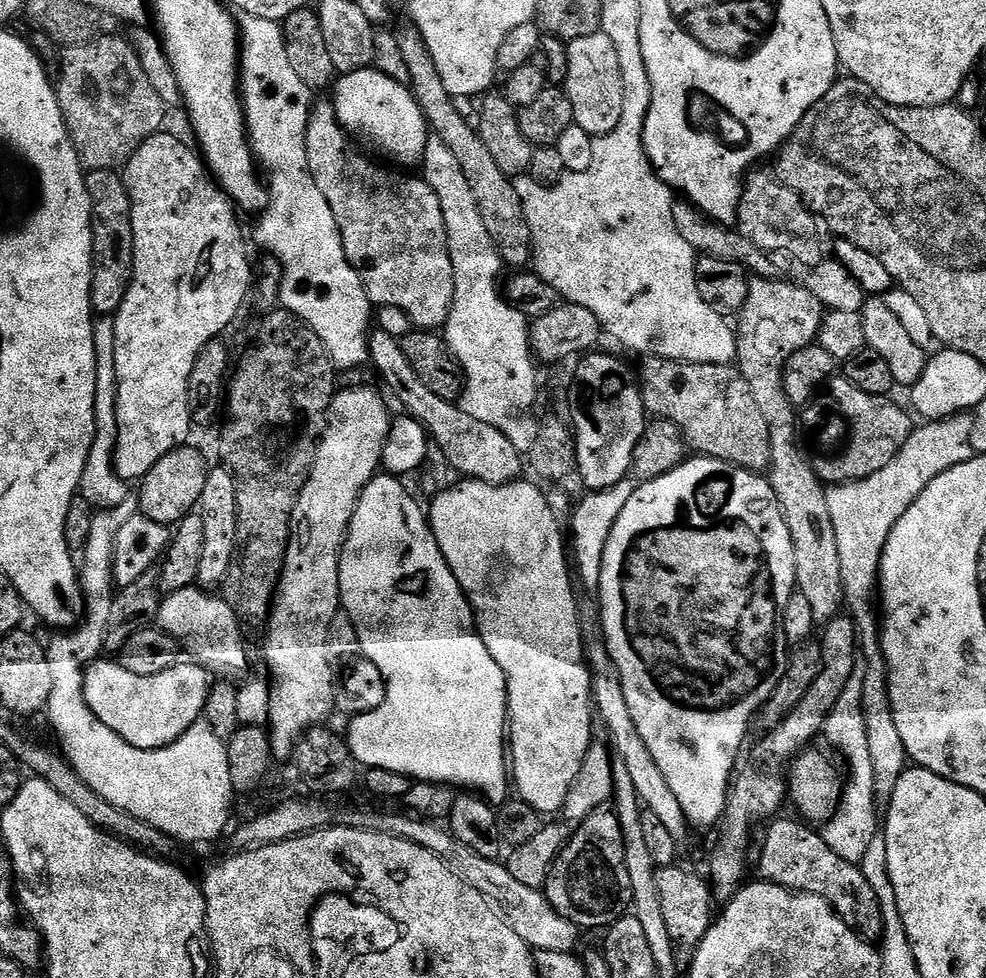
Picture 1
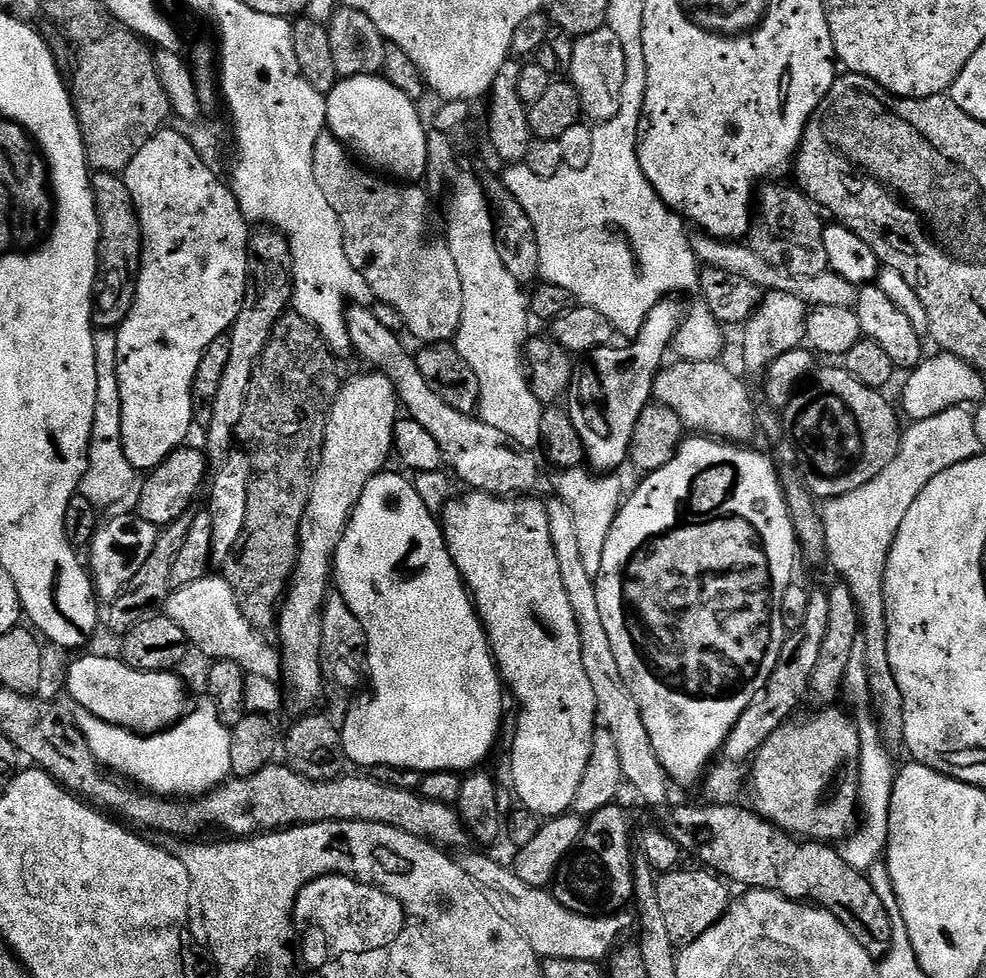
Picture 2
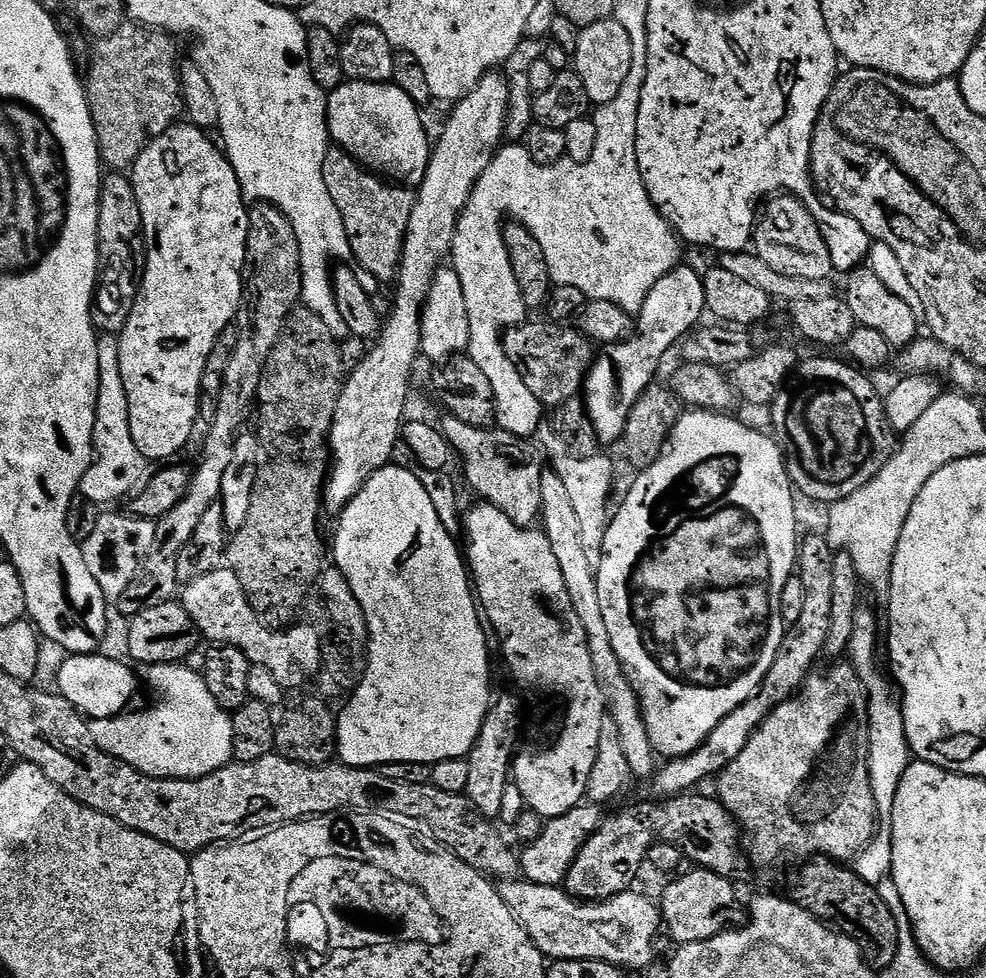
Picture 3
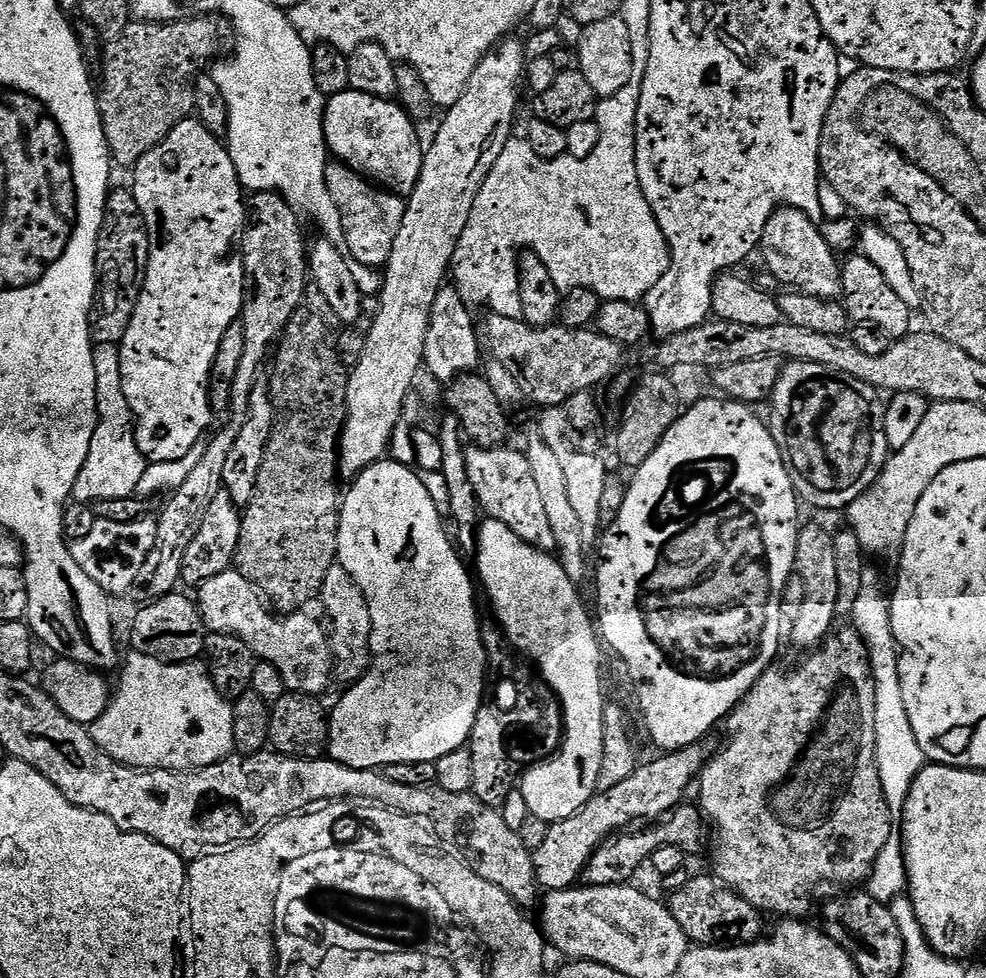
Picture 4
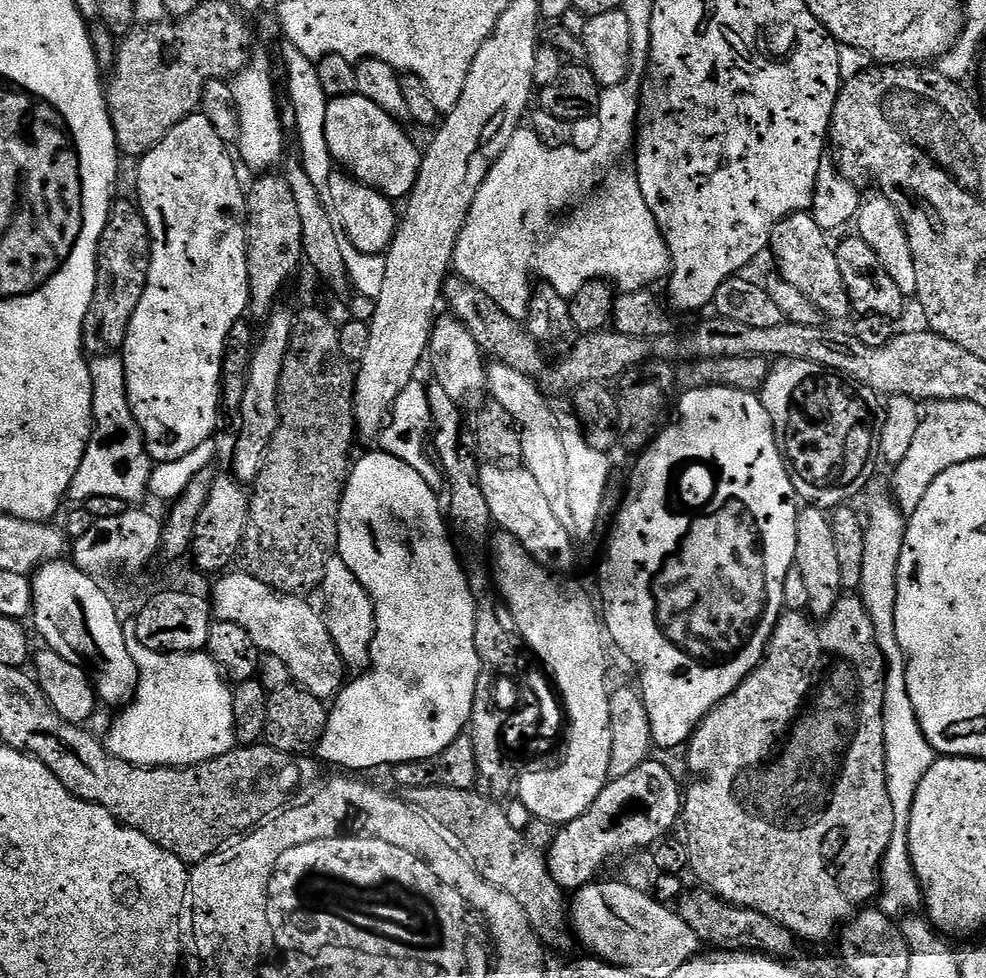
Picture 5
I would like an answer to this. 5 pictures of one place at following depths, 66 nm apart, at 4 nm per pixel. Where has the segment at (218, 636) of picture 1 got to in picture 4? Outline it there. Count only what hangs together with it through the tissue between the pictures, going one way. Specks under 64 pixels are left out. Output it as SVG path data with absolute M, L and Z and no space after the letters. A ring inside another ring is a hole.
M235 570L218 574L218 578L210 578L205 584L199 585L198 592L205 629L212 634L242 638L242 642L250 646L257 660L278 666L278 674L282 674L289 692L301 692L303 696L320 698L334 684L328 634L319 619L316 621L312 616L303 616L305 613L300 610L288 615L277 614L265 603L256 587Z

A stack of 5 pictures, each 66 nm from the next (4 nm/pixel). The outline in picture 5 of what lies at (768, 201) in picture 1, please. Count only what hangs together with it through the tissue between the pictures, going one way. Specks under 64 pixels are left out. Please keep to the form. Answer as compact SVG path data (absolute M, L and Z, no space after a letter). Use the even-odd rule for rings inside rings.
M795 212L786 217L772 231L770 253L776 259L775 271L781 280L790 282L799 292L806 294L810 302L829 321L844 320L853 315L852 303L838 270L838 258L833 241L828 241L829 233L819 228L815 218L808 212Z

